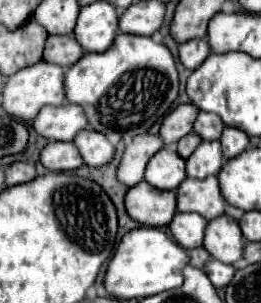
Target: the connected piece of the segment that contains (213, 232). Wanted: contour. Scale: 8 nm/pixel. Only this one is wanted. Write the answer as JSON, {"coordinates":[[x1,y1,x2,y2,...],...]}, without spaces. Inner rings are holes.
{"coordinates":[[221,215,219,219,209,221,207,225,207,239,203,247,211,253,211,257,223,261,223,263,235,263,243,259,243,247,245,239,237,225,227,215]]}

